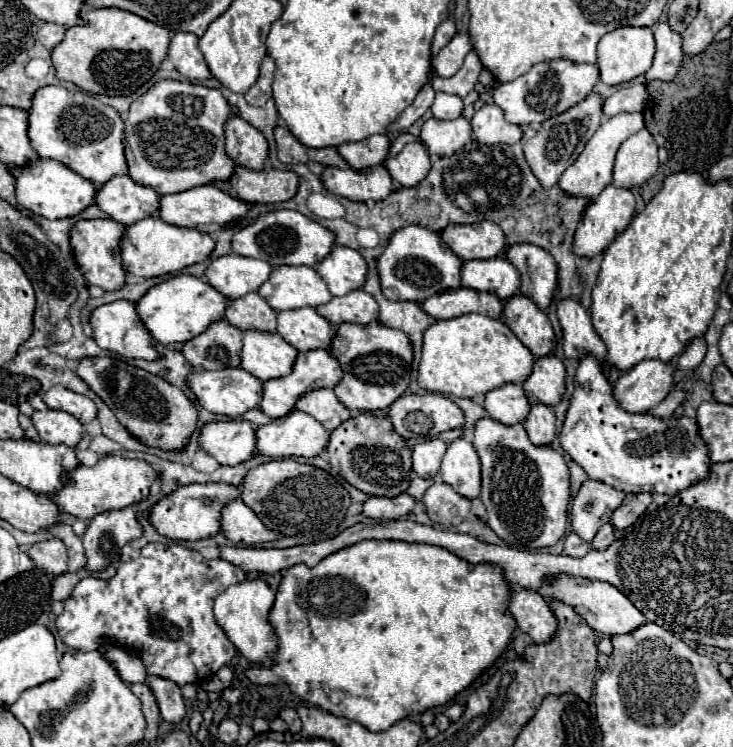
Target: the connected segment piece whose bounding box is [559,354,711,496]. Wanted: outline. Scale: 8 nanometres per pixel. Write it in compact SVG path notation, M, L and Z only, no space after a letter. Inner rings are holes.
M593 354L579 358L575 392L569 400L559 440L563 450L591 480L601 480L627 494L655 492L675 496L703 480L711 468L709 448L699 434L695 418L679 416L663 420L651 414L625 412L617 406L603 366Z

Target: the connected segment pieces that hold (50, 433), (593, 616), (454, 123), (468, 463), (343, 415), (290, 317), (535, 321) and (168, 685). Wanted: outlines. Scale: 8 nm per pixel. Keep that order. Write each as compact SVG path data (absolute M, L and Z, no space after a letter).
M35 410L31 422L37 428L41 440L47 444L77 446L81 440L81 422L63 410Z
M559 574L555 576L555 580L547 578L547 584L543 584L537 592L545 600L559 600L563 604L573 606L573 610L599 634L607 634L607 636L627 634L647 622L645 616L629 602L629 598L621 594L619 590L615 590L615 586L611 586L609 582L595 582L589 578L575 578L571 574Z
M459 116L457 120L429 118L423 122L419 138L427 146L429 154L451 156L471 140L471 134L471 124L463 116Z
M457 438L447 446L441 462L441 480L465 498L481 494L481 462L471 442Z
M319 388L303 394L297 400L295 408L311 414L329 432L343 424L347 418L351 418L351 412L337 400L335 392L329 388Z
M299 308L277 314L277 332L299 352L315 348L327 350L335 336L335 326L319 316L315 308Z
M523 294L507 298L503 304L503 322L531 350L533 356L547 356L555 348L551 322L545 312L531 302L531 298Z
M149 676L147 686L153 690L157 698L163 720L169 724L179 724L187 714L187 706L185 706L181 688L175 682L161 678L161 676Z

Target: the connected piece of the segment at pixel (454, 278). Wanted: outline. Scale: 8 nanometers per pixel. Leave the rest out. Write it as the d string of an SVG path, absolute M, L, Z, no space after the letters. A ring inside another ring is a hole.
M417 224L399 228L395 230L395 234L391 234L383 248L383 254L377 258L381 292L389 300L423 302L433 294L459 288L461 264L461 258L451 252L451 248L441 240L437 232L431 232Z

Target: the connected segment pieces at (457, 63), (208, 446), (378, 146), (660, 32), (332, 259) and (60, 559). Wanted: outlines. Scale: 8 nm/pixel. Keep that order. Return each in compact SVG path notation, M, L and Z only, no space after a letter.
M457 34L435 58L433 58L433 72L441 78L451 78L463 66L465 56L471 50L471 40L467 34Z
M243 420L203 424L197 440L207 454L211 454L219 464L227 466L237 466L257 454L255 426Z
M377 134L361 142L341 144L337 150L351 168L365 170L365 168L383 164L389 152L389 138L385 134Z
M659 22L655 26L655 58L653 66L645 74L647 82L651 80L673 80L683 58L681 36L669 28L667 22Z
M333 246L331 254L315 266L317 274L325 280L333 296L345 296L351 290L357 290L365 282L367 262L359 250L347 246Z
M57 538L31 546L27 554L37 568L41 568L51 576L59 576L67 572L67 550L65 550L65 544Z

